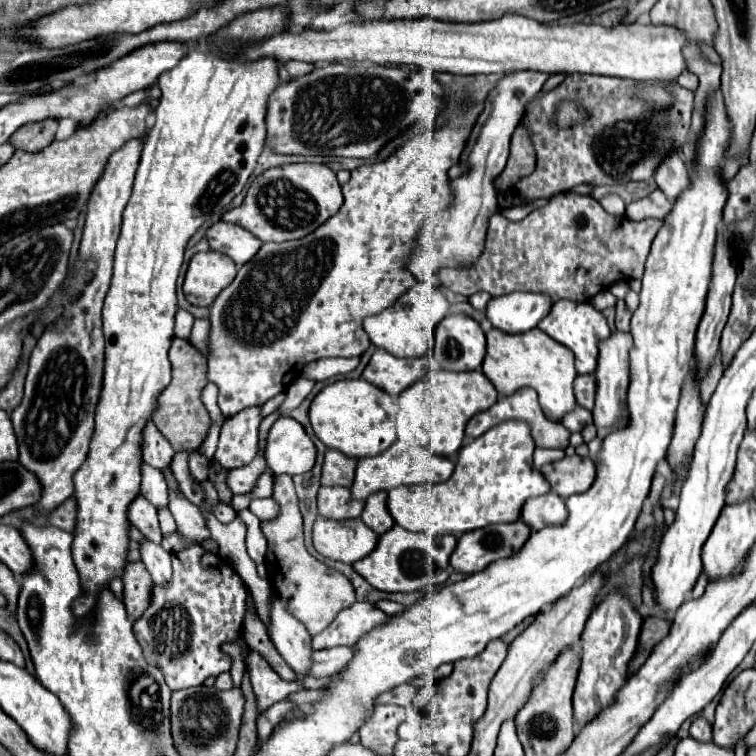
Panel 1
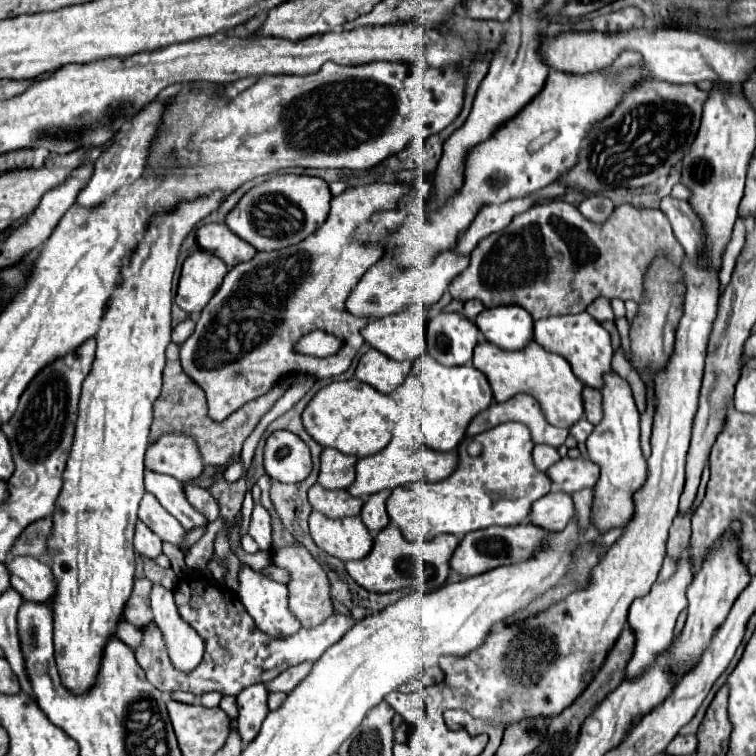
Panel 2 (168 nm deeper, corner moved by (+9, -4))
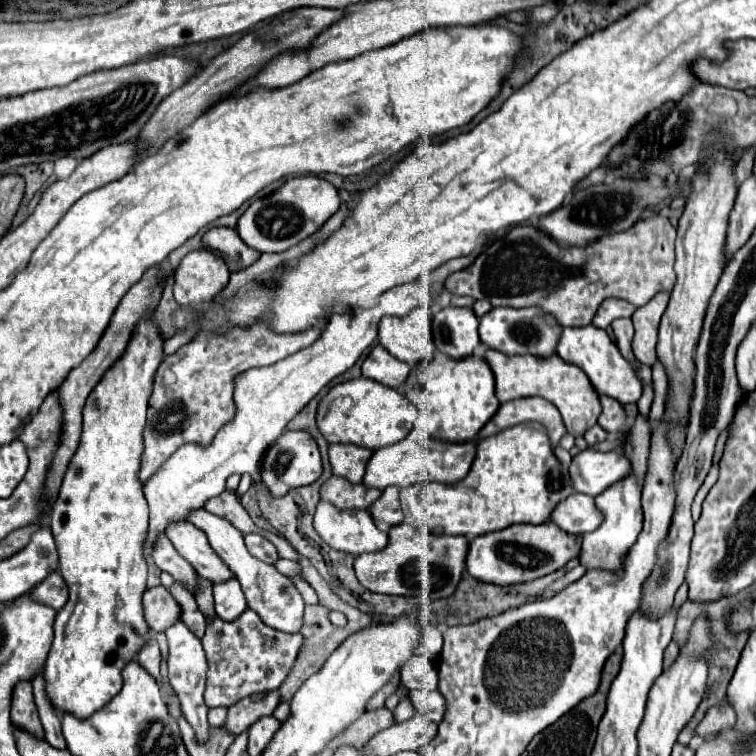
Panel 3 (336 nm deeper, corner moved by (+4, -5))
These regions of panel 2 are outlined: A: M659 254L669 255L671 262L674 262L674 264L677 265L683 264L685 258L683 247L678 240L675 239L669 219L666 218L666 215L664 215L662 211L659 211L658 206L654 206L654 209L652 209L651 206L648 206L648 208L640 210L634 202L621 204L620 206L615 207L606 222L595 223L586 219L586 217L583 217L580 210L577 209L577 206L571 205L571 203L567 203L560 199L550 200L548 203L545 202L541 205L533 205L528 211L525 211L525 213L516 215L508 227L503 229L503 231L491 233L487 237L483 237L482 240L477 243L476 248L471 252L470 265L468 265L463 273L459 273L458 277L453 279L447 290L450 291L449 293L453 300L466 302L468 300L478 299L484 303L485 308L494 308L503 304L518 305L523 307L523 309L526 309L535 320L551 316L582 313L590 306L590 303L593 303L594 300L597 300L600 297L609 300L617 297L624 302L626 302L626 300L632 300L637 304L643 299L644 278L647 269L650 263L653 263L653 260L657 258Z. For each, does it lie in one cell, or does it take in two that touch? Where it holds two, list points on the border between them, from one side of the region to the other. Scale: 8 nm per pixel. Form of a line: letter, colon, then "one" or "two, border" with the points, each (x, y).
A: one

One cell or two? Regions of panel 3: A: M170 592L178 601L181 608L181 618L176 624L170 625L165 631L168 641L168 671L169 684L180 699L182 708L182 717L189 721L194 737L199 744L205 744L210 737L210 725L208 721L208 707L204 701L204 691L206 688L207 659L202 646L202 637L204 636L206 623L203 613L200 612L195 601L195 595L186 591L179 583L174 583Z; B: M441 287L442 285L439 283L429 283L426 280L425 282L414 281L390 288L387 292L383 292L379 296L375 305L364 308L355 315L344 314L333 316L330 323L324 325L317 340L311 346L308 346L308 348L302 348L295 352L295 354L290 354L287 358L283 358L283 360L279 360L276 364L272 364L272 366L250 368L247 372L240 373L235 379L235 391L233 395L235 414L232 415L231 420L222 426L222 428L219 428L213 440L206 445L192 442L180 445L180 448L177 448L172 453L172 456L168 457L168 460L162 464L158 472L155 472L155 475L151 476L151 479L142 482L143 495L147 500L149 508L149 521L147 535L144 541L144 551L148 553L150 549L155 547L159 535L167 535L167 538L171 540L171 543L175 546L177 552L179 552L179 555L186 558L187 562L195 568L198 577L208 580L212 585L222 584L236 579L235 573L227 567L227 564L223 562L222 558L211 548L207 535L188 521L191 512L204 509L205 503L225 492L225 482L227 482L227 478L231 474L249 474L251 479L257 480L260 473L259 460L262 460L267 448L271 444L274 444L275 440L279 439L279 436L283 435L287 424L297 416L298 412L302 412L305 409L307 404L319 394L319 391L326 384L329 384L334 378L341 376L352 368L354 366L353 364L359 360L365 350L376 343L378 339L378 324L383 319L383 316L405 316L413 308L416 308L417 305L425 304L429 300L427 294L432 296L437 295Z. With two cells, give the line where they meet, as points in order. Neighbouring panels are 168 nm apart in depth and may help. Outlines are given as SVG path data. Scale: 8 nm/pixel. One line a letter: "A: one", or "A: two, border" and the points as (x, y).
A: two, border (179, 619), (190, 629), (201, 639)
B: two, border (187, 521), (171, 523), (166, 528), (166, 534)

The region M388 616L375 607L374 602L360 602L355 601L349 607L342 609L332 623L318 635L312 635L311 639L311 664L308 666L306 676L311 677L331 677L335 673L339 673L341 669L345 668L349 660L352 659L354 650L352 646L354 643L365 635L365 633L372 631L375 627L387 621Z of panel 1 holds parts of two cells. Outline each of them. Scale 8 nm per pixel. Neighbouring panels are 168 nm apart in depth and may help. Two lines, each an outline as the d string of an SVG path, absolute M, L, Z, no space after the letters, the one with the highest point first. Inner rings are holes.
M355 601L342 609L332 623L318 635L312 635L311 650L328 649L339 646L353 646L354 643L387 621L388 616L375 607L374 602Z
M339 646L312 652L311 664L309 664L305 675L319 678L331 677L345 668L353 654L352 646Z

